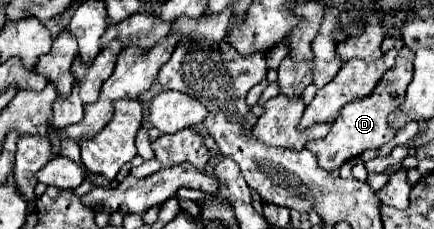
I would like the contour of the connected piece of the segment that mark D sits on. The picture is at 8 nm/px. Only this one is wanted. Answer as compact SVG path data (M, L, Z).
M394 40L394 46L398 48L396 66L384 74L384 78L378 82L378 88L372 92L372 96L368 96L366 100L354 100L354 102L346 104L346 108L342 108L342 114L338 116L338 122L332 124L328 136L306 144L306 148L318 156L318 164L322 168L326 168L328 172L334 168L340 168L346 160L360 156L364 150L378 150L380 146L384 146L386 142L390 142L394 138L396 130L392 130L388 126L388 114L392 110L396 110L398 104L402 104L402 100L406 96L406 88L408 88L408 84L412 80L412 72L414 72L412 70L414 54L410 52L410 48L404 46L400 40Z

